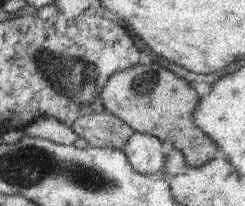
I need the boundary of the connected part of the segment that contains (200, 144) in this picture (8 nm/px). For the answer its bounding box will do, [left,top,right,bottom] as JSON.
[102,63,217,167]

